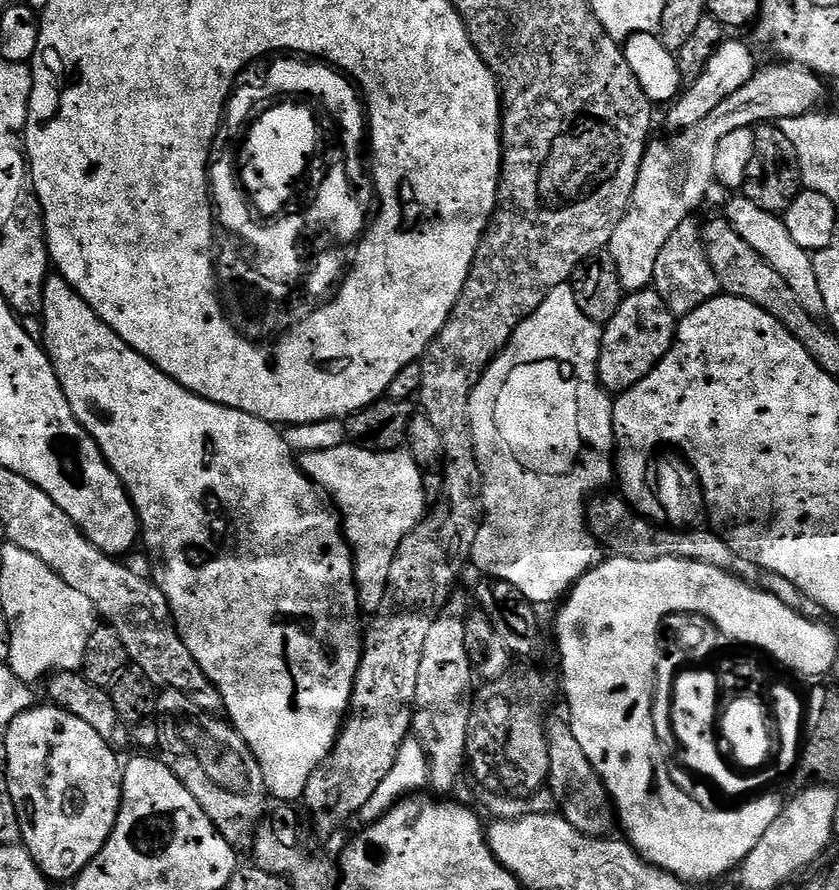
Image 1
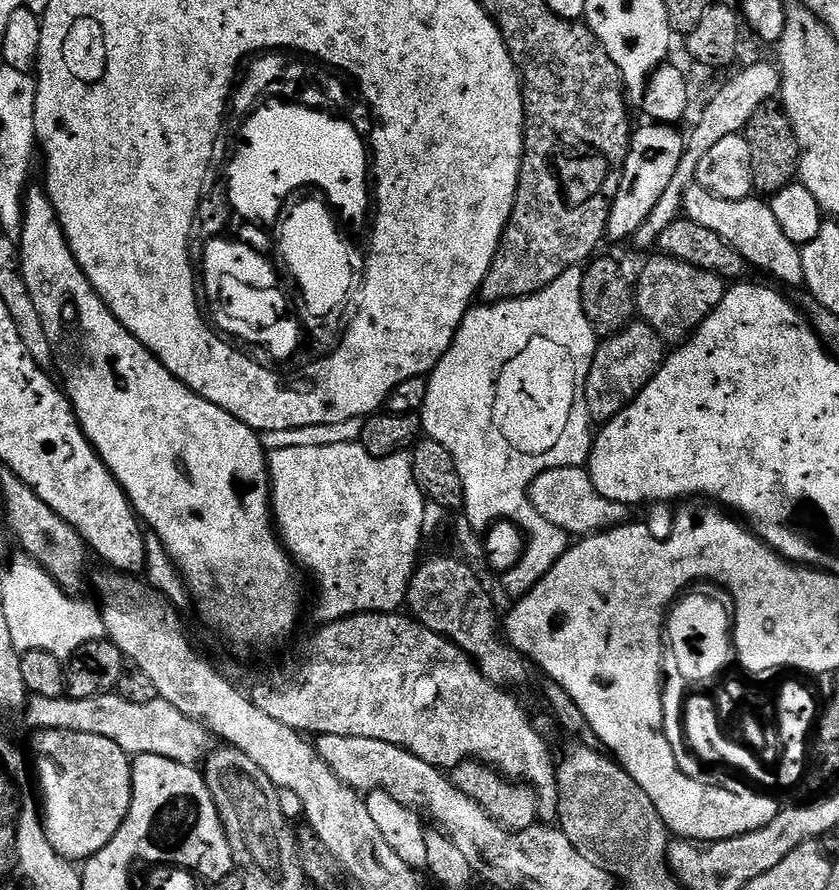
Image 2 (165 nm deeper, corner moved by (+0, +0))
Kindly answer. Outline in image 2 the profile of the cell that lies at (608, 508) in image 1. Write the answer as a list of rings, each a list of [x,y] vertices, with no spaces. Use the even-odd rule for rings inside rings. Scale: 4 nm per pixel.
[[[583,467],[551,468],[538,474],[528,487],[528,500],[546,522],[554,522],[572,538],[583,538],[594,532],[607,532],[629,519],[629,505],[602,498]]]

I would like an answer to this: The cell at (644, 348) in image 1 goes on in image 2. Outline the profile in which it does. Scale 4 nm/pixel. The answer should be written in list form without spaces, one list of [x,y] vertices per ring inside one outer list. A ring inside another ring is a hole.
[[[643,322],[630,323],[613,336],[601,339],[596,345],[594,362],[590,366],[590,374],[584,387],[589,417],[593,421],[600,420],[599,422],[607,422],[616,417],[625,404],[648,385],[650,378],[654,378],[665,355],[665,341],[660,339],[660,335],[651,326]]]

